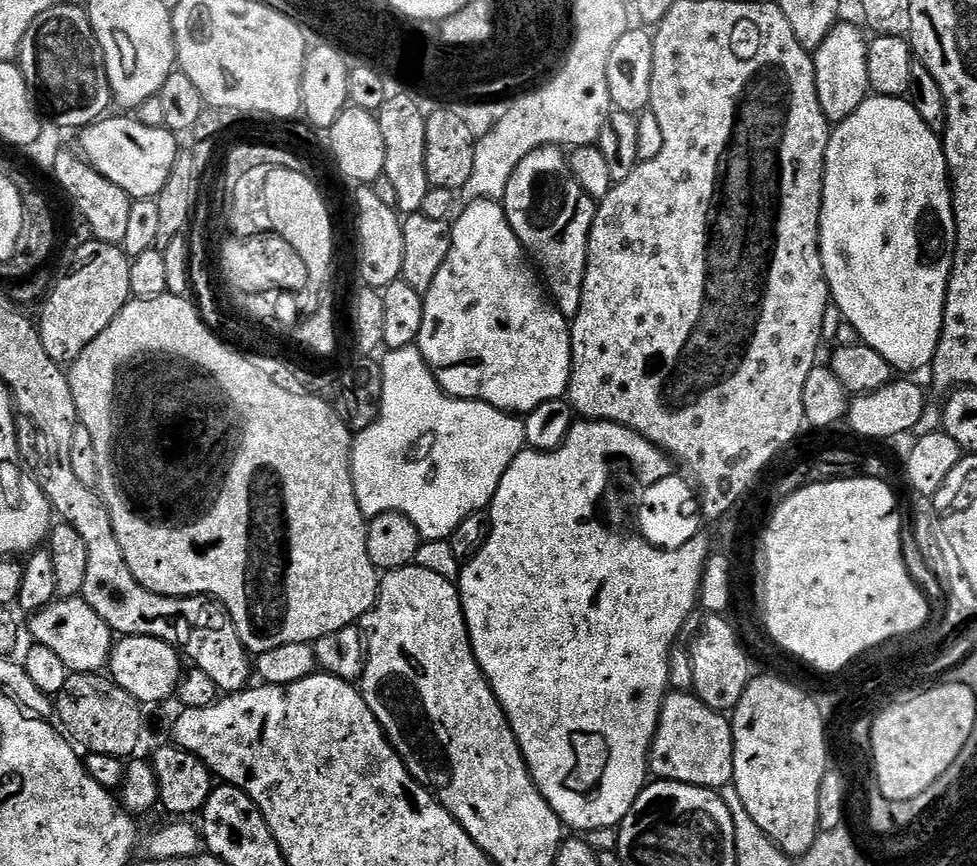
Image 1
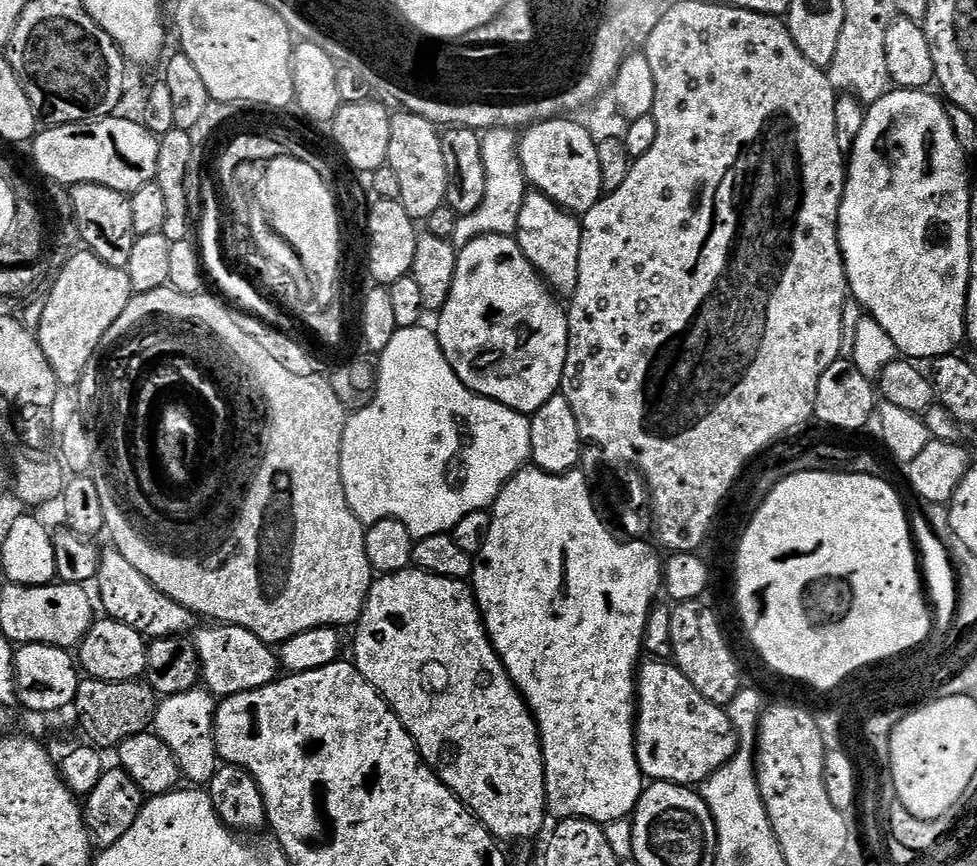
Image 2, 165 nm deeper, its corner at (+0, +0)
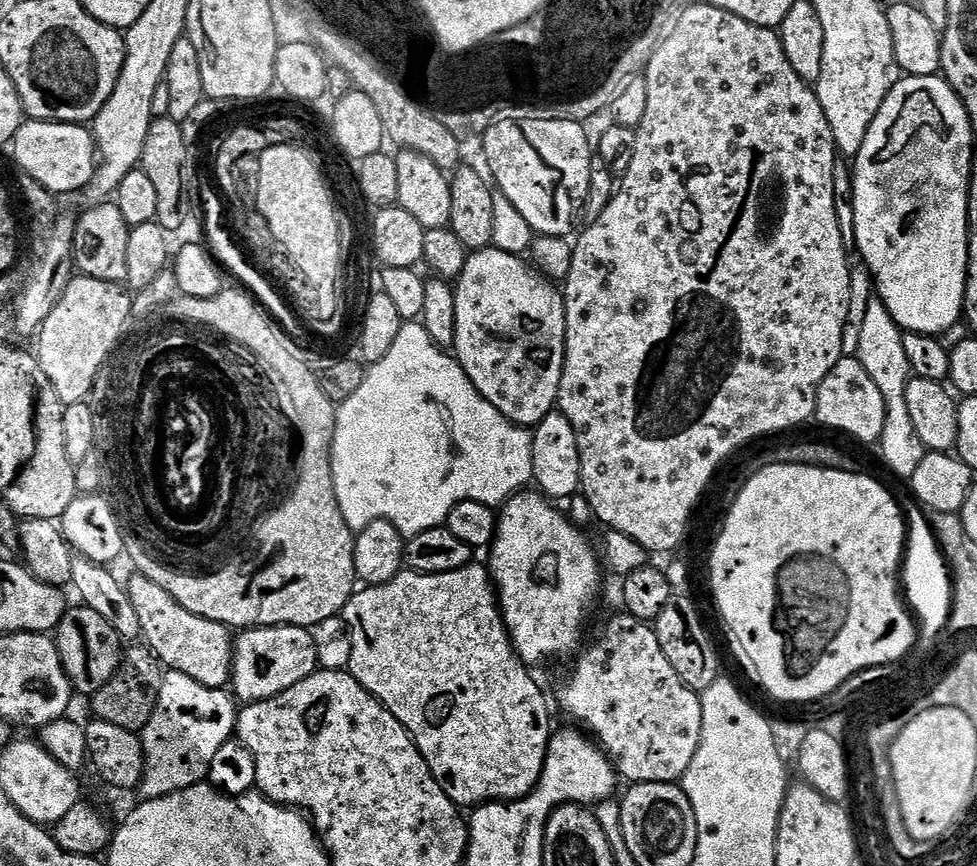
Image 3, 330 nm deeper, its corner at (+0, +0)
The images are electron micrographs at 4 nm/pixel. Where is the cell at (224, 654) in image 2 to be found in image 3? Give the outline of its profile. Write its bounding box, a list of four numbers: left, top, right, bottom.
[126,574,234,690]

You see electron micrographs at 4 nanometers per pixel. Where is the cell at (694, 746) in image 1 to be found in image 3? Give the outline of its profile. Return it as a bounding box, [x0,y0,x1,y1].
[560,614,704,784]

